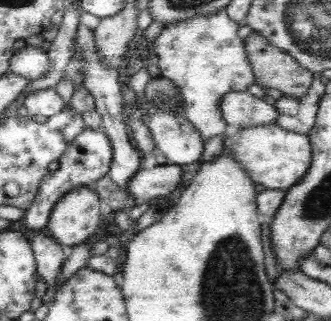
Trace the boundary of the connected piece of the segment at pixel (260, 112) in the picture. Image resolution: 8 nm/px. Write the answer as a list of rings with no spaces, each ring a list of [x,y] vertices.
[[[228,91],[219,102],[221,117],[225,124],[239,128],[275,123],[278,115],[273,105],[250,95],[247,91]]]

